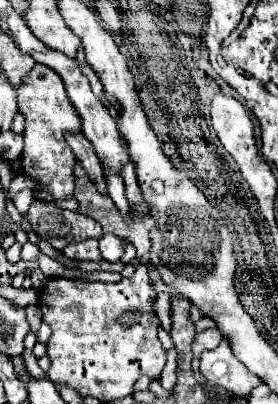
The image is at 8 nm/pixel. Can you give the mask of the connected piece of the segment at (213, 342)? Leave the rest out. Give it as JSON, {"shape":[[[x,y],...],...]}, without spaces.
{"shape":[[[213,327],[213,329],[205,329],[201,333],[195,335],[195,341],[193,341],[193,355],[199,357],[205,349],[215,349],[219,343],[221,343],[221,335],[219,331]]]}

